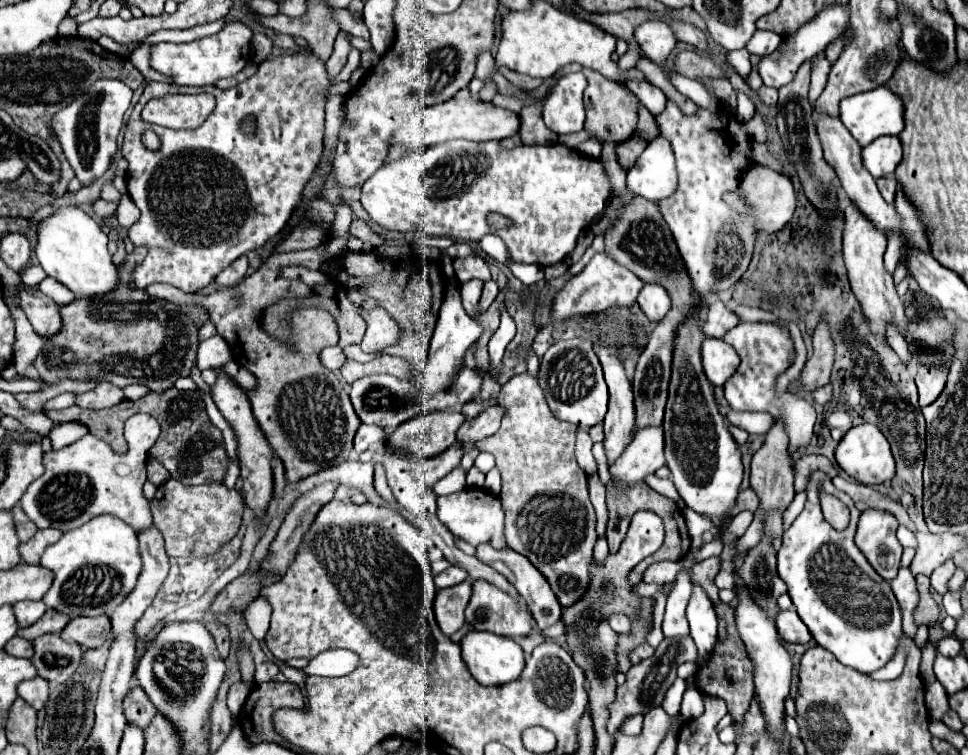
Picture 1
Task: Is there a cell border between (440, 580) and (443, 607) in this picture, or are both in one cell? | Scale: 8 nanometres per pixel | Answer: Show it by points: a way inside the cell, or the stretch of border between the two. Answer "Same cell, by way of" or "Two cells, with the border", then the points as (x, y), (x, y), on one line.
Two cells, with the border (437, 589), (455, 587), (456, 585), (462, 583), (462, 581), (465, 581), (467, 578), (469, 578)

